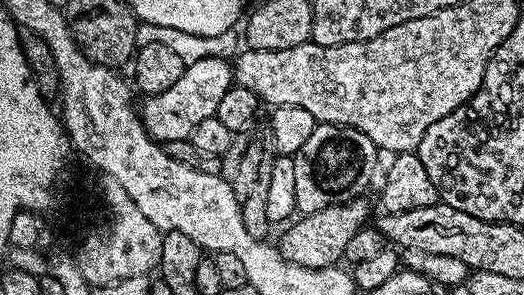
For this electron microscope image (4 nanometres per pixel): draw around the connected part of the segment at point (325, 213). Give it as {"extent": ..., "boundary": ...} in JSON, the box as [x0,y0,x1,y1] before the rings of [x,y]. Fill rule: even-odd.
{"extent":[277,195,371,268],"boundary":[[[360,195],[321,211],[304,213],[298,219],[292,220],[284,228],[288,229],[284,231],[283,238],[277,241],[278,249],[283,253],[284,259],[307,268],[338,266],[343,261],[343,252],[351,236],[357,235],[357,231],[368,224],[367,216],[370,215],[371,209],[367,206],[365,198],[366,196]]]}

